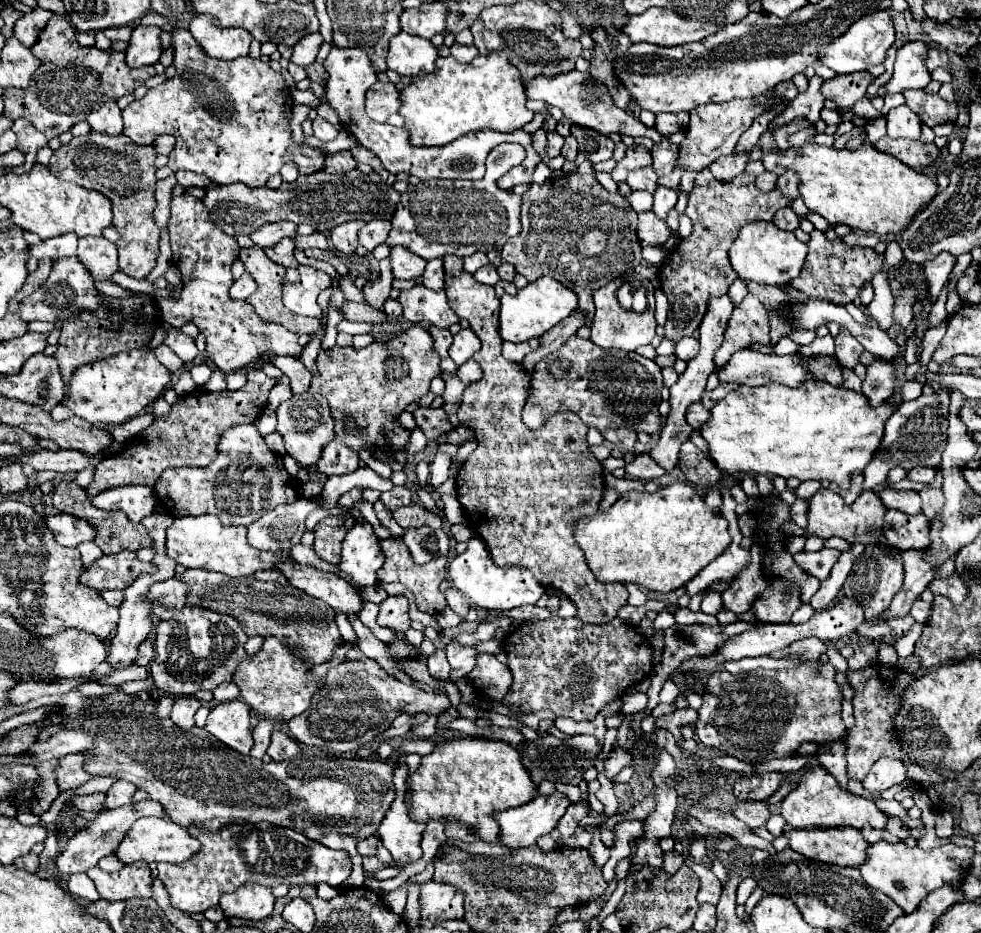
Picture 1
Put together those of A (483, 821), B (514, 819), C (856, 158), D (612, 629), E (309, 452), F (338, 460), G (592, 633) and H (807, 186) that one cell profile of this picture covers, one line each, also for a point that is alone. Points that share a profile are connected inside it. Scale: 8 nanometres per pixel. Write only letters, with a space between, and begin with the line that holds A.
A
B
C H
D G
E
F

